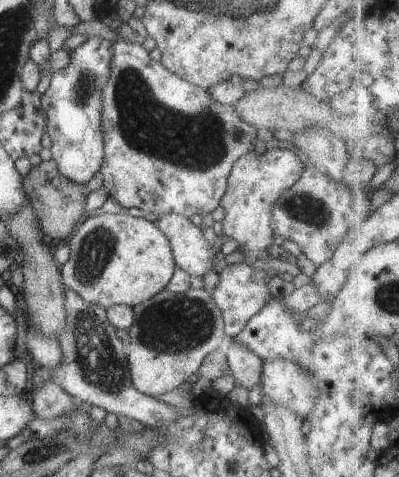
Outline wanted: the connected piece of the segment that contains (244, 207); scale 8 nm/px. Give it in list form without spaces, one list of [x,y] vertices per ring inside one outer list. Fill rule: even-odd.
[[[275,147],[263,154],[255,154],[253,150],[240,156],[234,162],[227,179],[227,190],[220,205],[226,211],[222,221],[223,234],[234,238],[242,247],[238,250],[245,253],[246,260],[230,262],[227,268],[220,272],[220,280],[209,294],[222,312],[225,323],[225,334],[234,339],[246,324],[266,305],[272,297],[267,288],[266,276],[290,273],[293,277],[302,273],[297,264],[290,264],[284,257],[274,258],[267,248],[273,243],[271,215],[274,204],[284,190],[290,189],[296,182],[302,180],[305,167],[300,158],[292,150]]]

